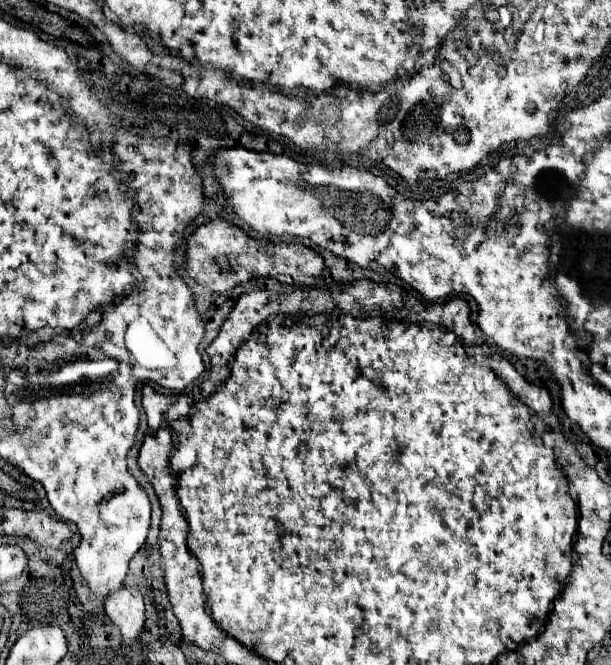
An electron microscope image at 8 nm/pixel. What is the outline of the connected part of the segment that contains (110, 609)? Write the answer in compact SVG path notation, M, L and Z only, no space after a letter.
M121 587L117 593L111 593L109 597L105 597L105 613L121 629L123 643L129 645L133 639L139 637L143 623L145 623L145 601L143 601L141 589L139 587Z

